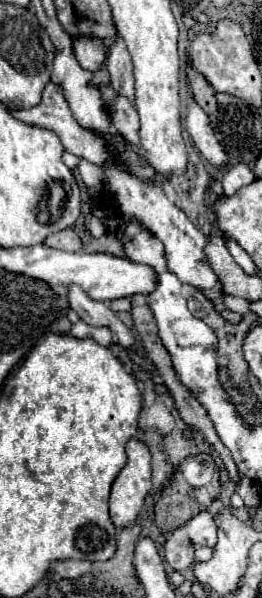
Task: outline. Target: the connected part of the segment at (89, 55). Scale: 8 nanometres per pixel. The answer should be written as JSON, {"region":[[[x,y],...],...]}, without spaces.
{"region":[[[93,37],[76,38],[73,41],[76,59],[86,70],[98,70],[106,60],[104,44]]]}

